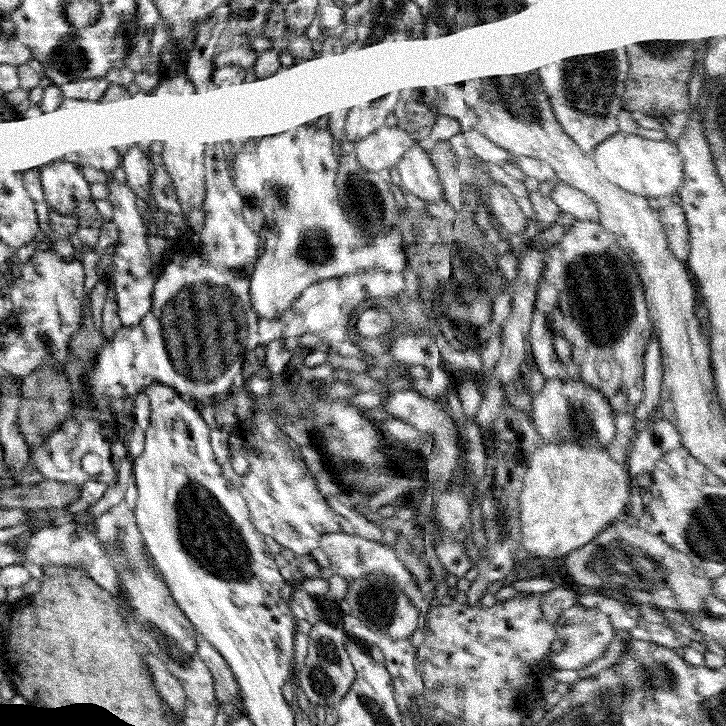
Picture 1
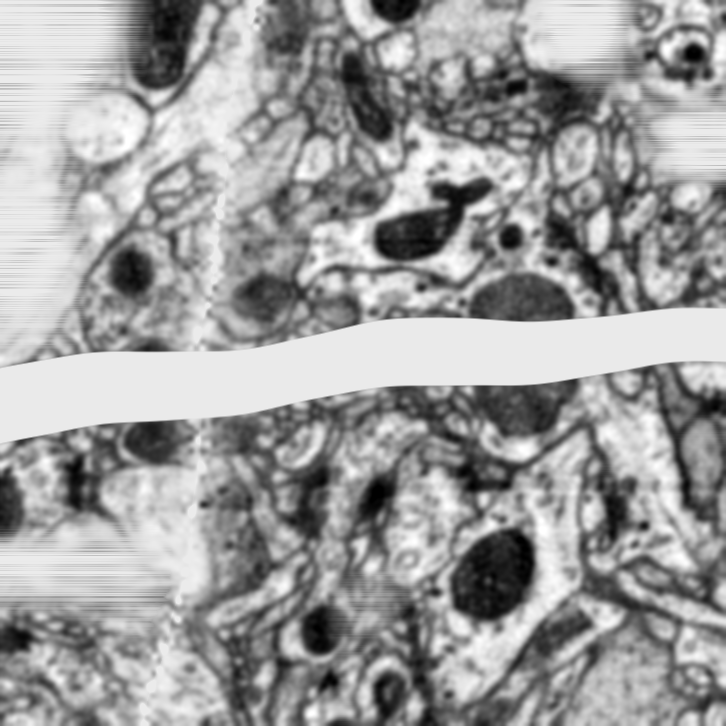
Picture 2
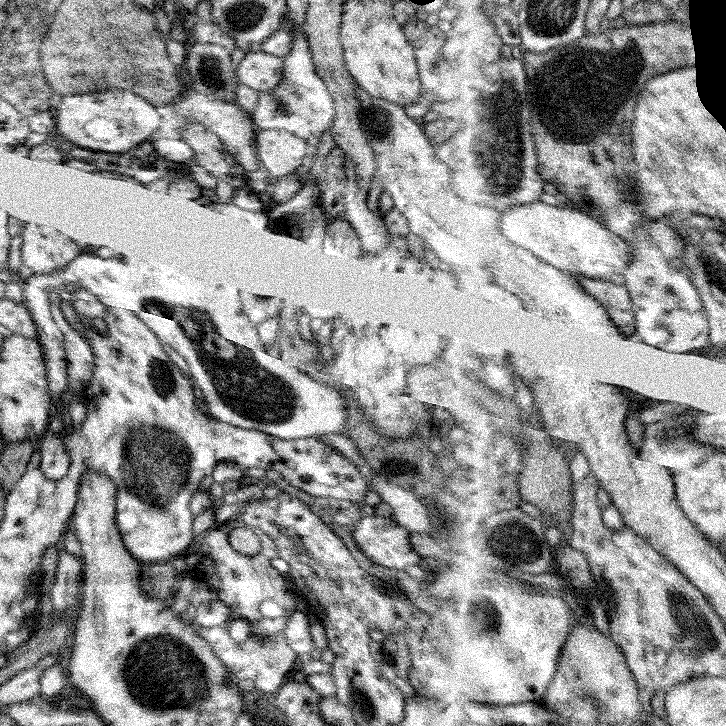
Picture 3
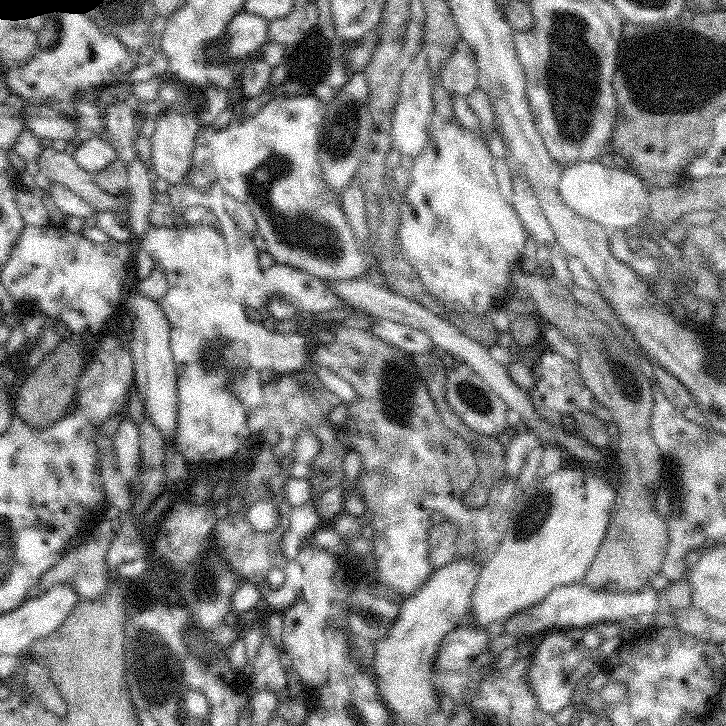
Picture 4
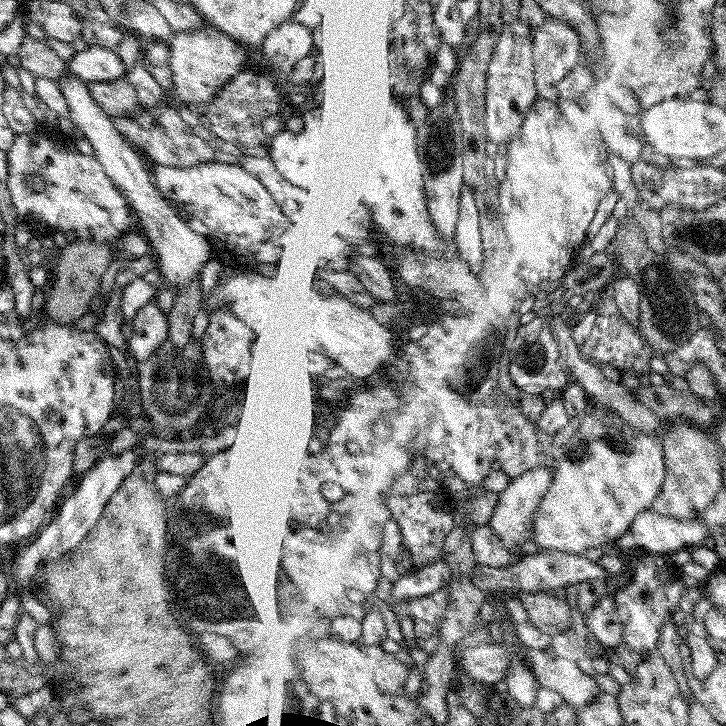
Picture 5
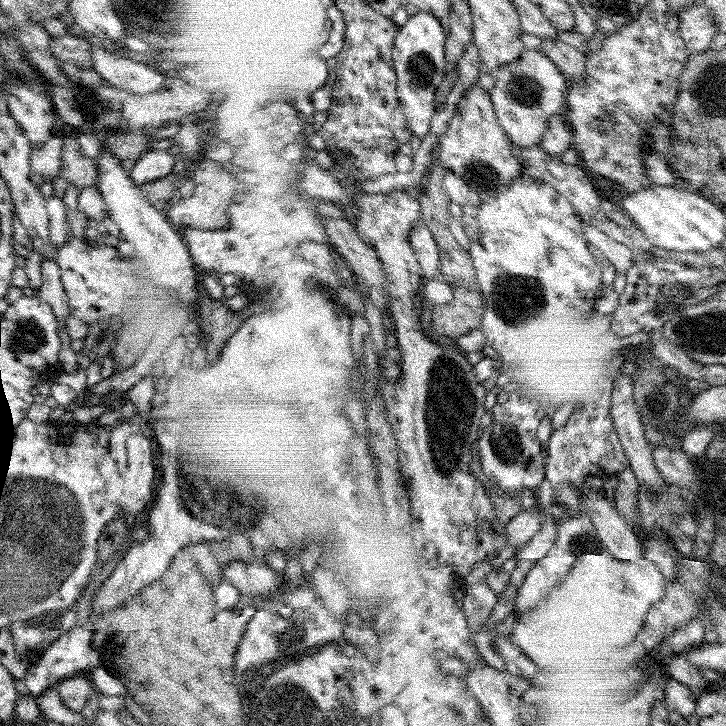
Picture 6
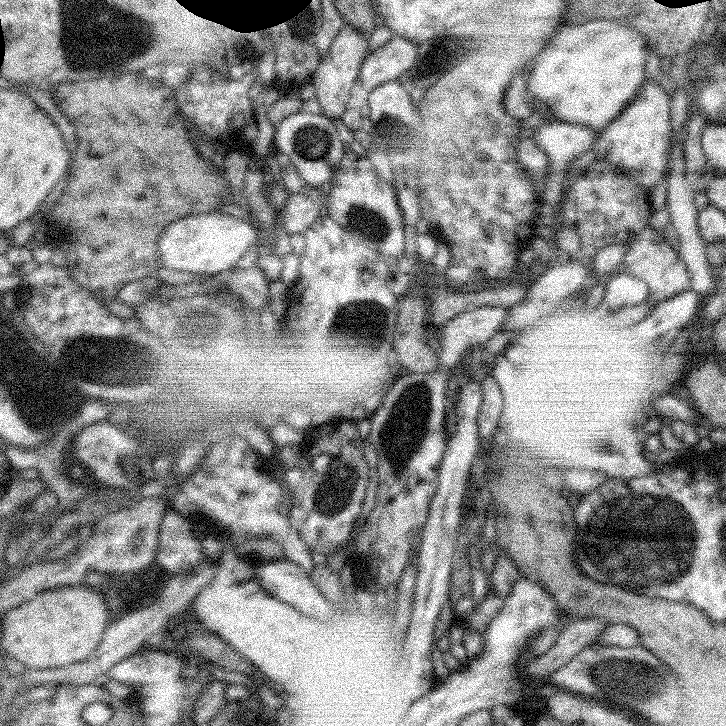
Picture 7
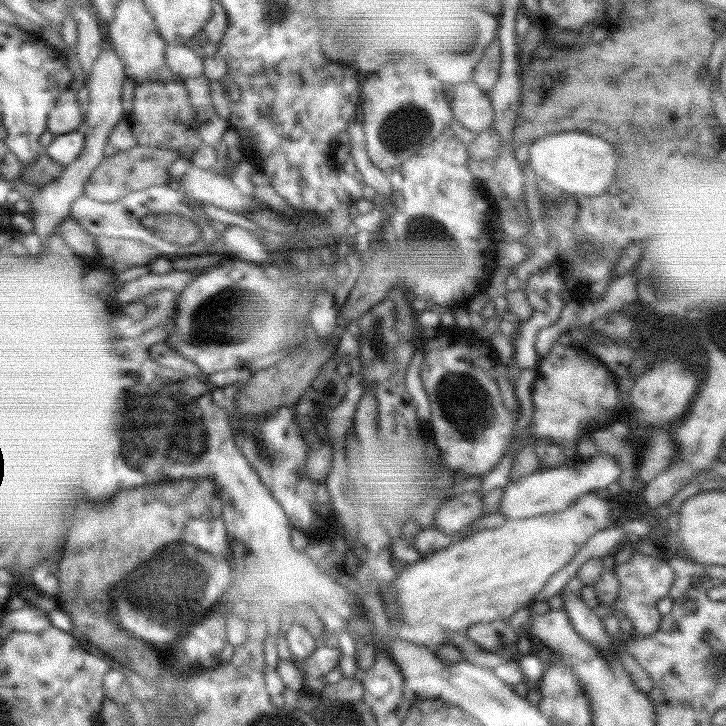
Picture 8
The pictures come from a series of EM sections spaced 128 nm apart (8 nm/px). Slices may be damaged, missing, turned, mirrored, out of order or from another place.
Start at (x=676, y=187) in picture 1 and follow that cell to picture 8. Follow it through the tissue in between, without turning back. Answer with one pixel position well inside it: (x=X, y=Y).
(x=580, y=164)

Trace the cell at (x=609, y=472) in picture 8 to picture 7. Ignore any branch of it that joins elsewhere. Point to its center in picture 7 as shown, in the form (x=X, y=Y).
(x=285, y=581)

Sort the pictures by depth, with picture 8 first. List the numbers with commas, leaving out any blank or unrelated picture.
8, 7, 6, 5, 4, 3, 2, 1

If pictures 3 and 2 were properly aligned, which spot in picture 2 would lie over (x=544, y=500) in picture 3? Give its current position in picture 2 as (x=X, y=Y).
(x=124, y=336)

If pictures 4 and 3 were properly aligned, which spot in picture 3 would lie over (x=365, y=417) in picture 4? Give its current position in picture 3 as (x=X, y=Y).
(x=297, y=564)

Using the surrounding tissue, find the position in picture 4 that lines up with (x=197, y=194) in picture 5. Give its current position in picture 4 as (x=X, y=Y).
(x=164, y=258)

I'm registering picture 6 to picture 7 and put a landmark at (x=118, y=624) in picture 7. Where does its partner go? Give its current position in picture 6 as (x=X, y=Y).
(x=723, y=606)

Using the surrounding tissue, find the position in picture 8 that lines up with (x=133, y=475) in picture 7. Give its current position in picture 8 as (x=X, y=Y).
(x=658, y=393)

